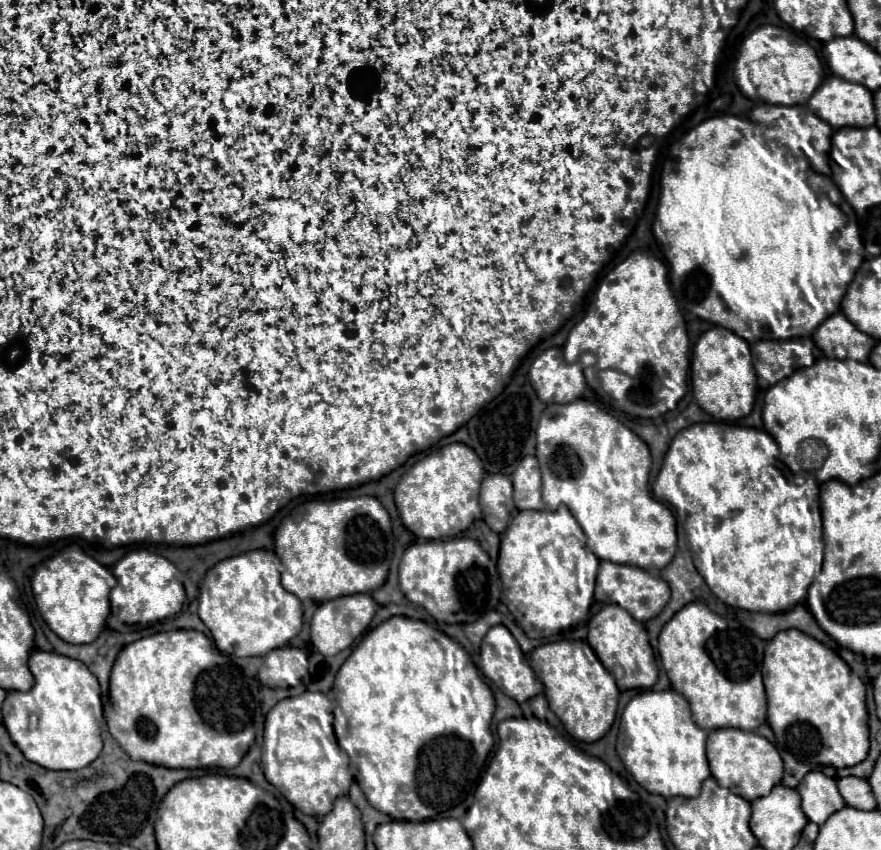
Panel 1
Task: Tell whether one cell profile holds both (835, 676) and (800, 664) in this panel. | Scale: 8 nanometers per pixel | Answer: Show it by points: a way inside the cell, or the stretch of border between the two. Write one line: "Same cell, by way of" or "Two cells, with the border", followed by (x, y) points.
Same cell, by way of (819, 688)

